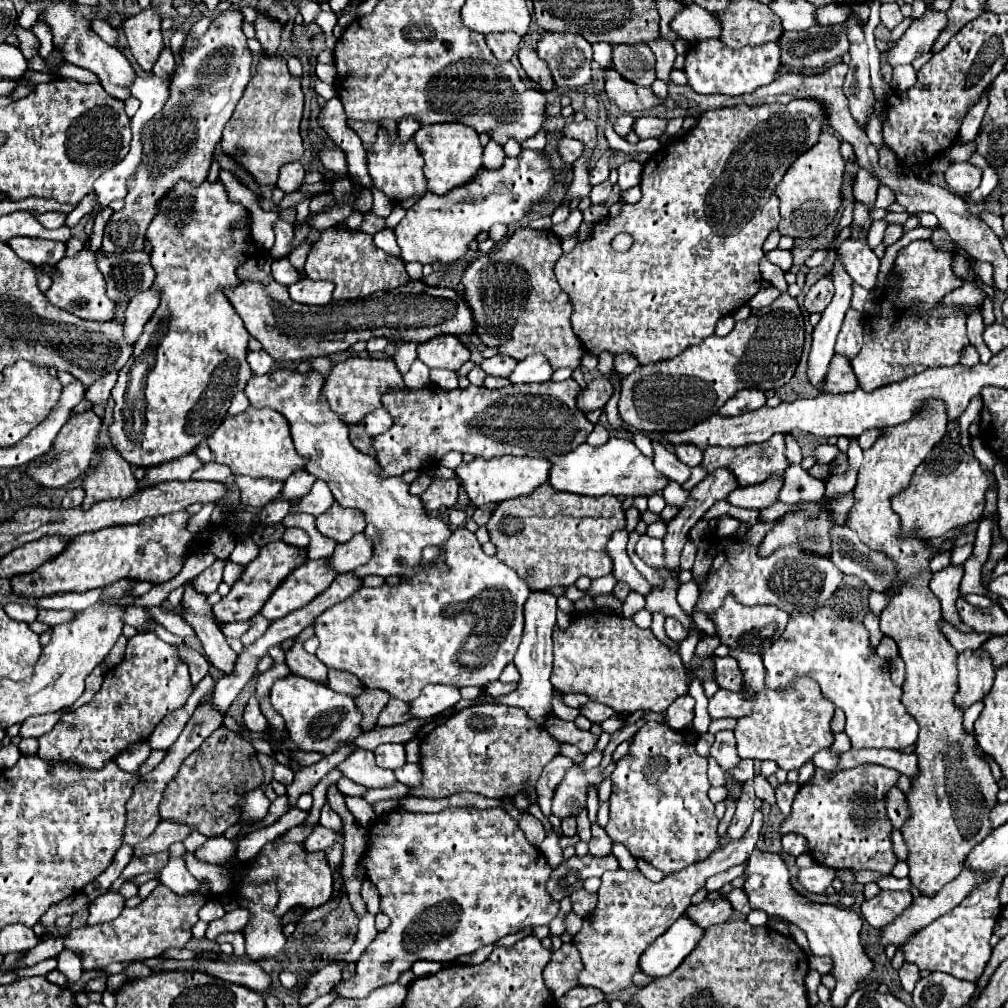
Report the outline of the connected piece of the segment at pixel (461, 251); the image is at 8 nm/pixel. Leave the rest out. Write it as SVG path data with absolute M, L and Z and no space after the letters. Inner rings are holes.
M522 150L520 158L506 158L506 164L498 170L480 170L480 176L472 180L472 184L464 184L464 188L456 188L456 192L448 192L448 196L432 196L426 192L424 198L420 198L400 220L400 224L394 228L396 234L396 244L400 248L400 260L402 262L420 262L420 264L450 264L460 258L464 258L468 244L482 232L490 230L492 224L502 222L502 224L512 224L520 222L532 208L532 204L540 202L548 190L554 186L554 170L546 156L542 152L534 150Z

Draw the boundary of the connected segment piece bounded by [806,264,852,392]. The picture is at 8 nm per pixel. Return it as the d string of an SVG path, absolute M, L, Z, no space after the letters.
M834 264L834 286L836 294L828 308L822 312L820 322L812 332L812 350L808 356L808 382L818 390L824 392L824 380L828 374L830 360L834 356L836 334L840 332L840 324L844 320L844 312L850 308L852 298L852 278L846 274L842 264Z

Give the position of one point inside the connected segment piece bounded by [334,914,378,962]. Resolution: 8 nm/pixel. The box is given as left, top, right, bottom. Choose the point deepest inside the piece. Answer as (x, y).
(366, 933)

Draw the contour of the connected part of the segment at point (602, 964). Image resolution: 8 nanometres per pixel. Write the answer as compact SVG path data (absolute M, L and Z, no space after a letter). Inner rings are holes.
M754 812L754 820L748 832L724 848L712 852L712 856L692 868L684 868L676 874L668 874L662 882L654 884L636 872L626 872L622 868L602 874L602 886L598 890L598 904L590 916L590 924L582 924L580 932L574 936L574 946L578 948L584 970L578 974L578 986L600 988L604 994L624 990L632 984L632 974L638 970L640 954L662 936L690 906L690 898L704 888L706 878L724 872L732 866L744 864L752 854L762 830L762 812Z

